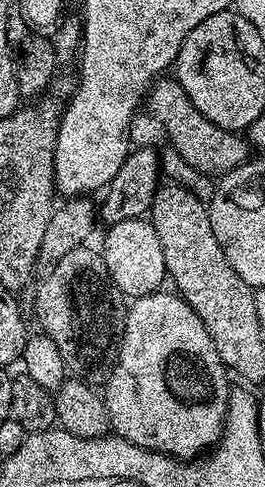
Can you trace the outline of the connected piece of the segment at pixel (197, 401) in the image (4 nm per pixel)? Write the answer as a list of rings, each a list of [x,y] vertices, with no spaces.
[[[158,290],[151,293],[150,296],[136,297],[128,305],[125,313],[125,328],[121,331],[121,343],[117,350],[117,358],[108,369],[107,379],[104,381],[106,384],[105,388],[103,387],[103,395],[107,406],[107,414],[109,415],[109,427],[116,435],[140,448],[146,448],[152,452],[164,452],[166,456],[172,456],[175,460],[192,460],[208,453],[221,439],[221,429],[229,409],[229,393],[231,391],[229,380],[231,381],[231,373],[219,358],[219,350],[215,350],[215,342],[211,342],[211,334],[207,334],[207,326],[203,326],[199,314],[195,314],[195,310],[191,310],[191,306],[186,300],[182,300],[180,296],[172,291],[169,291],[170,293],[165,291]]]

